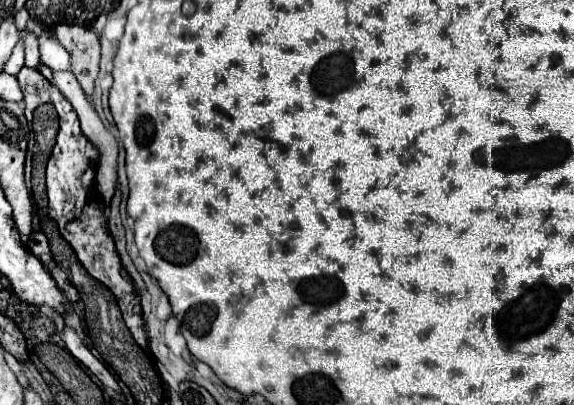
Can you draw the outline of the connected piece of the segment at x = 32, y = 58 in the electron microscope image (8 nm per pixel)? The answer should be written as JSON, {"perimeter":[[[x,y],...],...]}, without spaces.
{"perimeter":[[[26,29],[20,31],[20,37],[26,41],[26,65],[38,67],[40,65],[40,53],[38,53],[38,37],[30,35]]]}

